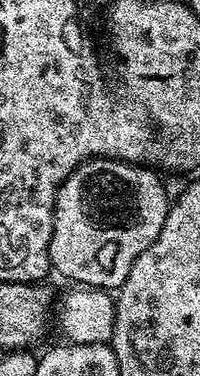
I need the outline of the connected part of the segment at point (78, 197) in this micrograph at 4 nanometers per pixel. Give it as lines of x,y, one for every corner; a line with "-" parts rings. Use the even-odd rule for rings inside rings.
88,159
76,167
73,174
59,187
55,195
55,220
53,237
49,245
49,257
54,274
72,279
72,284
92,289
118,289
133,261
157,241
161,225
165,225
169,198
163,183
159,180
160,172
150,167
133,163
122,163
120,159

